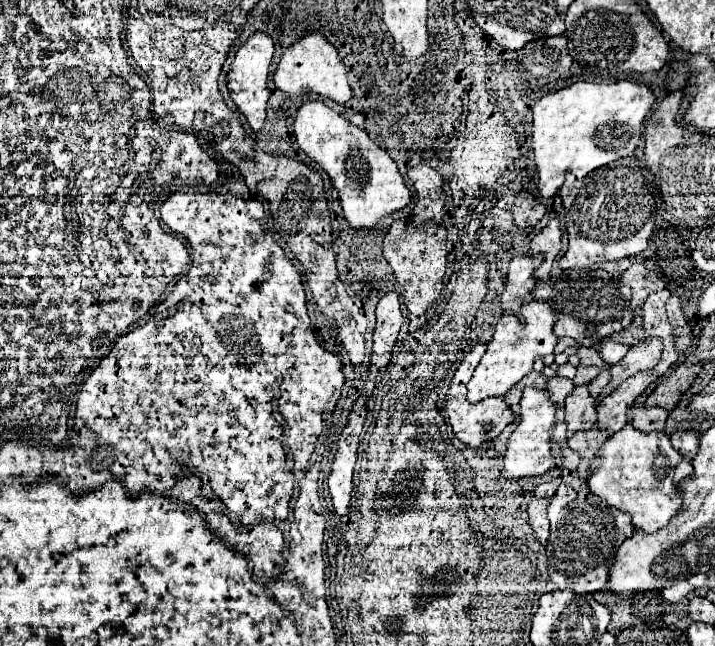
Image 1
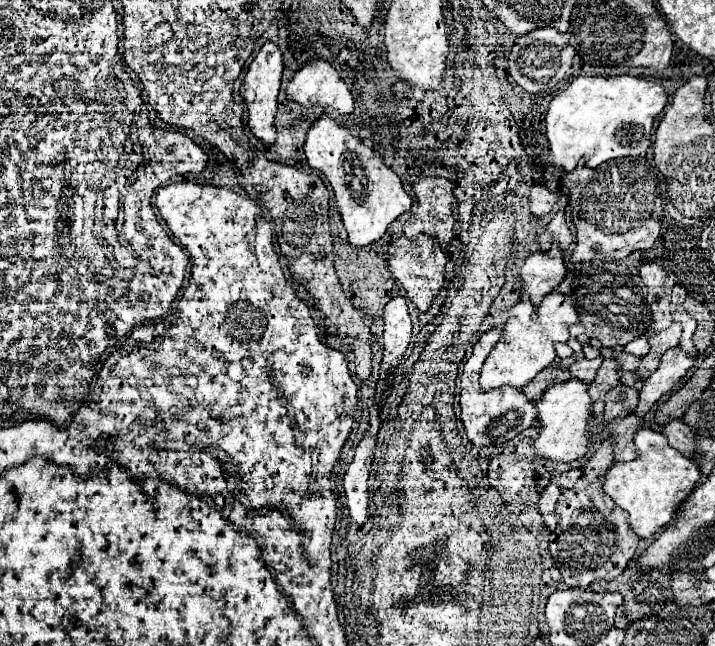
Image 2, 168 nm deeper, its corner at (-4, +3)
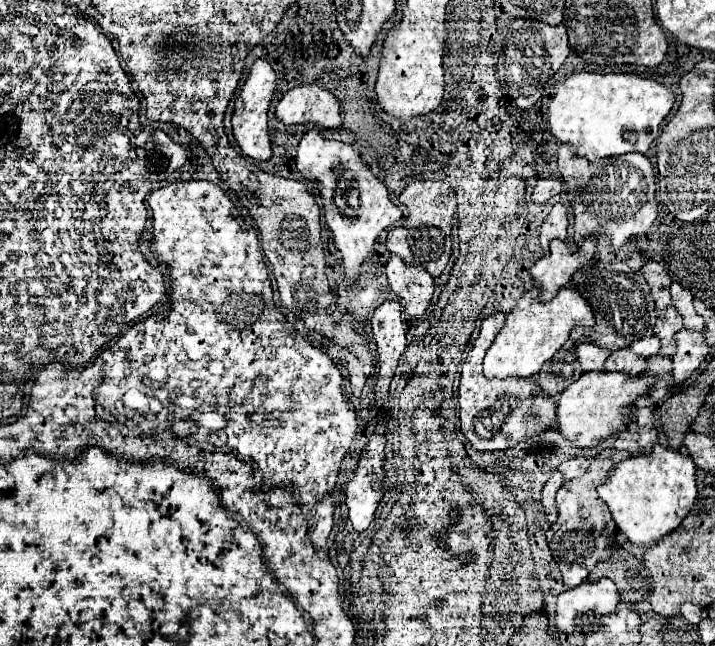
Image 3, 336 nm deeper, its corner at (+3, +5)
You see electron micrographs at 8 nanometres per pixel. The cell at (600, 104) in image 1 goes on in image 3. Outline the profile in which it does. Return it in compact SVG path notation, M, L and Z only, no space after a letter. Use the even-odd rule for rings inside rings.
M573 74L569 86L557 84L557 92L549 104L548 121L551 134L563 142L573 144L577 154L589 158L619 156L625 152L649 152L657 140L661 122L675 106L675 92L657 80L637 74Z

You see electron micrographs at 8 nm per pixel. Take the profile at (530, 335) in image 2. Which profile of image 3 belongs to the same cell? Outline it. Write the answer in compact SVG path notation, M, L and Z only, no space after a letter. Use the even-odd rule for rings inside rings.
M565 288L551 302L539 302L539 290L529 290L517 302L517 306L507 314L507 322L497 334L495 342L487 350L483 362L483 374L487 378L531 378L541 366L557 354L557 350L567 342L575 326L595 326L593 308L575 290Z

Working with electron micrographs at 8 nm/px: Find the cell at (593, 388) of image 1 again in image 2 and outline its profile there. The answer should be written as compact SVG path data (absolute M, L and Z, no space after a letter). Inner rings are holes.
M618 384L610 392L606 392L604 402L606 402L606 410L604 410L606 422L620 418L620 416L628 416L638 404L638 390L626 384Z

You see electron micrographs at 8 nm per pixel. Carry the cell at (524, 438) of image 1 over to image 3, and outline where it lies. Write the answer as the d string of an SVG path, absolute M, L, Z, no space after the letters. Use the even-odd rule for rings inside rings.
M585 372L557 398L557 430L577 448L597 446L601 440L627 430L629 418L623 414L623 410L629 406L635 408L635 402L647 396L653 384L653 376L631 378L625 372Z

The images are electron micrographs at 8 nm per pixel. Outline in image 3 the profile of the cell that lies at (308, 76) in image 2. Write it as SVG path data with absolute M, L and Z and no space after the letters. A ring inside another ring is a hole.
M317 84L289 90L277 102L275 116L285 126L297 126L305 122L319 124L323 130L337 130L341 126L341 110L337 98Z

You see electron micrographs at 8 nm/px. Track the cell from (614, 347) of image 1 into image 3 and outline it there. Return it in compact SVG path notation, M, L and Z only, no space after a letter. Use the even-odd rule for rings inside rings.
M651 336L651 338L643 338L639 342L635 342L631 346L631 350L635 354L641 354L643 358L649 358L649 356L659 356L661 354L661 340L657 336Z

